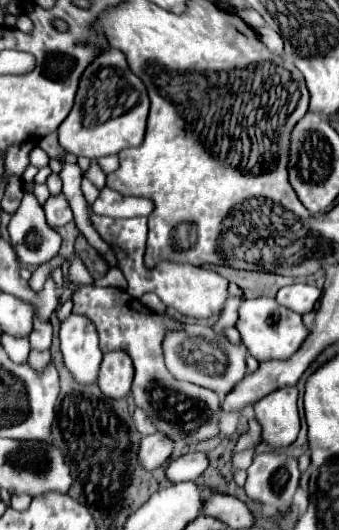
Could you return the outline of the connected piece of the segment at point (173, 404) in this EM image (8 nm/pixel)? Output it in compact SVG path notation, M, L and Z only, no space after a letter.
M73 255L71 263L69 263L69 275L67 275L67 279L75 285L75 291L73 291L73 313L87 317L95 325L95 329L99 333L99 347L101 347L101 351L103 353L125 351L133 359L135 379L133 379L133 385L131 385L131 393L133 393L135 405L139 409L147 411L147 417L153 421L153 425L157 427L157 431L163 433L163 435L167 435L173 441L183 441L187 445L197 445L197 443L203 443L203 441L209 441L209 439L217 437L219 435L219 417L221 417L221 397L215 391L211 391L211 389L193 385L189 381L175 379L169 373L169 369L165 365L165 359L163 359L163 341L165 341L165 335L169 331L181 331L185 325L181 321L175 323L173 319L169 319L165 315L159 315L155 311L145 309L135 297L131 297L123 289L95 287L93 285L93 277L87 271L87 267L83 265L83 261L79 259L79 255Z

